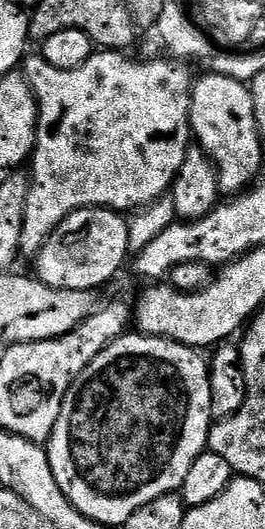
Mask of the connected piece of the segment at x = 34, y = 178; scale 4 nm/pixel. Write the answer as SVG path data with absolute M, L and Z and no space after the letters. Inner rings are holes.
M98 50L76 70L60 70L52 66L40 54L30 54L24 60L24 75L32 86L34 97L38 99L38 140L34 143L34 154L28 164L30 189L28 190L28 206L24 210L24 230L20 234L20 253L23 257L37 257L38 251L46 244L46 239L57 230L60 222L82 208L108 208L119 214L131 210L141 210L163 199L174 187L176 174L180 174L180 166L184 166L184 154L192 146L190 131L190 93L194 90L194 80L185 63L166 60L125 60L118 50Z

